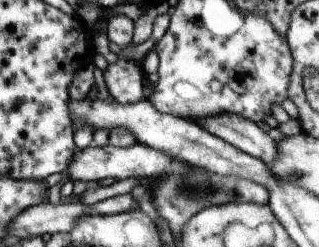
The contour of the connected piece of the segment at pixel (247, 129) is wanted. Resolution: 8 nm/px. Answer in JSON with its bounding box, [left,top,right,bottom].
[194,114,279,166]

